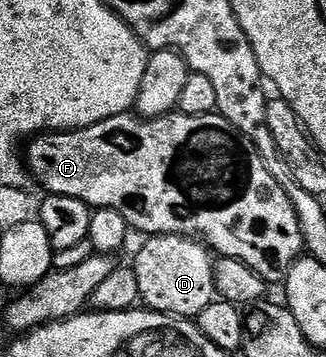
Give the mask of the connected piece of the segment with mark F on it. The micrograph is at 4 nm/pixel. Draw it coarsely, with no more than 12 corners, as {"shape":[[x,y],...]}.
{"shape":[[217,111],[38,134],[47,193],[282,282],[304,252]]}

